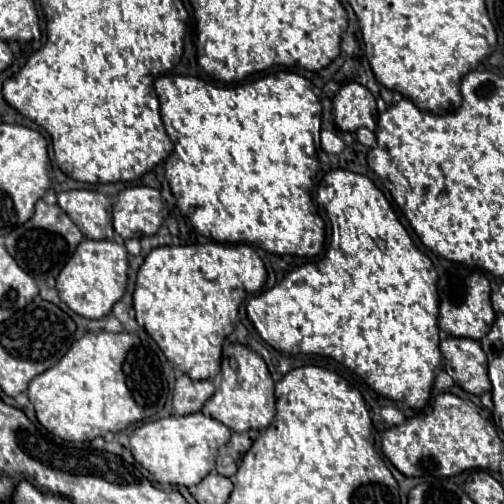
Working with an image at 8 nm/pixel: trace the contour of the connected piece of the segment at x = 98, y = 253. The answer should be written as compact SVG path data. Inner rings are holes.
M83 240L71 260L63 266L56 278L59 298L83 318L103 318L111 312L113 304L125 294L127 284L127 248L111 240Z

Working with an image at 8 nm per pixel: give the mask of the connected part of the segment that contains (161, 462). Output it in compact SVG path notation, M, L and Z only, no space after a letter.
M201 412L187 416L169 416L155 422L137 426L131 432L131 452L133 458L149 470L159 484L177 486L197 486L213 468L219 446L223 446L231 436L231 430L211 416Z

